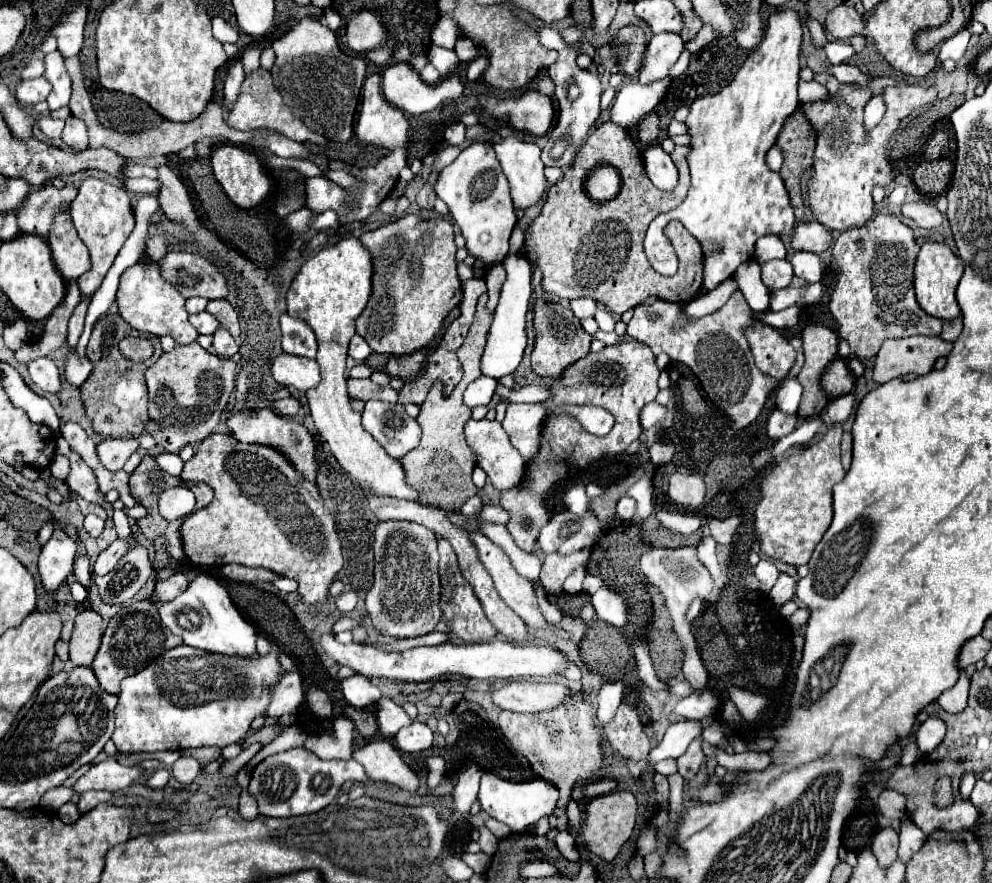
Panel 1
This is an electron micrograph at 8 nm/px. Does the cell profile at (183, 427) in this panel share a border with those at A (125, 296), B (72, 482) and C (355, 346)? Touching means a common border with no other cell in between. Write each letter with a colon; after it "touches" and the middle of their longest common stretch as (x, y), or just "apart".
A: touches (185, 343)
B: apart
C: apart

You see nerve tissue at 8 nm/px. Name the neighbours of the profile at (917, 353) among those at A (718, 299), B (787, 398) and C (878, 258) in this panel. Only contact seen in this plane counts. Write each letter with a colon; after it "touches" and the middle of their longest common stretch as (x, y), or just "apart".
A: apart
B: apart
C: touches (902, 337)

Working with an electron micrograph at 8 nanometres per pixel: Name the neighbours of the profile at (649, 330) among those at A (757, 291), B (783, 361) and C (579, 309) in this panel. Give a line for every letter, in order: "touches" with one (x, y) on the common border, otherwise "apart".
A: touches (746, 301)
B: touches (753, 356)
C: apart

